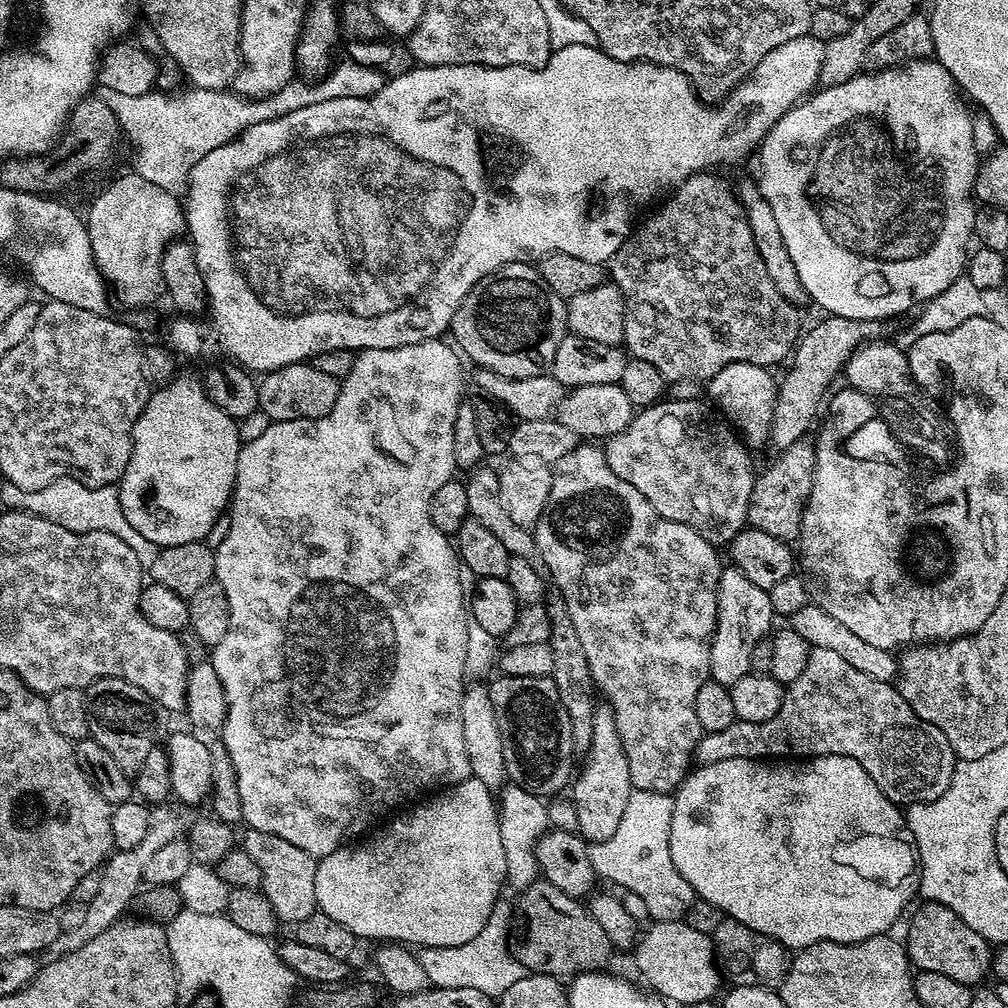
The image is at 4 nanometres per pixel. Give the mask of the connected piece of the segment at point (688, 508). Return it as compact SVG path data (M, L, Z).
M665 398L659 404L639 409L626 430L608 437L603 445L604 457L610 470L614 470L622 482L630 482L630 486L634 486L634 490L638 490L638 494L642 494L642 498L662 514L662 518L670 518L698 530L706 542L728 546L748 524L754 471L744 440L719 415L712 416L713 409L707 404L708 409L702 401L700 398Z

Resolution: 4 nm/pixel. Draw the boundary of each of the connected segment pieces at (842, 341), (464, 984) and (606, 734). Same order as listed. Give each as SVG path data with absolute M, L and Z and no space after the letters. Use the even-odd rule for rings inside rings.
M825 315L812 329L801 335L787 365L788 373L784 381L780 380L776 390L773 421L770 422L769 441L776 450L794 446L794 442L803 440L809 435L808 427L820 408L820 399L824 391L832 384L835 376L843 373L850 354L861 344L869 340L878 340L885 335L885 321L855 320L841 316Z
M505 899L497 900L494 910L486 920L486 925L478 932L477 937L472 938L463 946L454 947L428 947L419 951L422 970L426 970L426 978L429 985L437 988L469 988L470 990L482 990L482 994L499 998L503 992L510 990L518 978L526 975L526 970L518 958L514 958L511 950L511 921L513 905Z
M597 707L596 713L592 715L590 746L583 753L582 760L584 765L581 768L579 765L570 784L570 802L576 811L575 827L585 841L605 840L610 838L610 834L614 834L614 830L618 830L620 816L626 810L626 802L630 802L634 791L630 762L622 746L622 738L618 734L611 708Z

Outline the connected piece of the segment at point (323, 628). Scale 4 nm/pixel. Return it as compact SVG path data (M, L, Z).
M437 338L414 342L410 346L394 346L386 350L366 348L362 352L357 352L354 358L354 370L350 370L350 374L346 374L346 378L342 381L338 402L334 402L334 410L330 410L328 416L323 416L317 420L273 420L254 441L241 443L238 454L238 470L236 471L236 486L232 490L230 515L227 517L229 530L222 544L214 549L216 553L214 580L226 594L228 629L222 638L222 642L218 642L211 649L210 663L214 666L214 670L218 674L218 682L222 682L222 690L226 694L228 713L224 719L222 739L234 764L234 774L237 775L243 823L254 830L266 830L266 834L278 834L278 838L286 838L286 842L298 846L298 850L306 850L306 854L317 858L329 856L334 850L347 845L353 838L363 837L373 825L383 821L389 814L403 809L409 802L419 801L437 790L451 788L452 785L467 780L472 775L470 754L466 754L466 741L462 739L462 694L466 687L464 667L466 666L467 626L470 621L470 608L466 603L466 584L464 588L464 580L460 577L460 572L462 573L460 557L453 541L450 539L449 533L438 530L430 522L430 502L434 498L434 494L446 481L453 479L454 473L457 471L456 459L454 458L454 418L458 416L458 406L462 403L460 391L464 388L464 368L460 365L461 353L451 343L448 345L443 344L444 342L443 339Z

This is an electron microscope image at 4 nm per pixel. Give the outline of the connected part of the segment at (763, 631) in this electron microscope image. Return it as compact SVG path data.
M731 566L725 567L720 573L716 602L716 629L710 646L708 675L719 684L730 686L751 672L752 651L761 639L773 631L774 613L767 588L754 586L754 582L750 582L742 570Z

